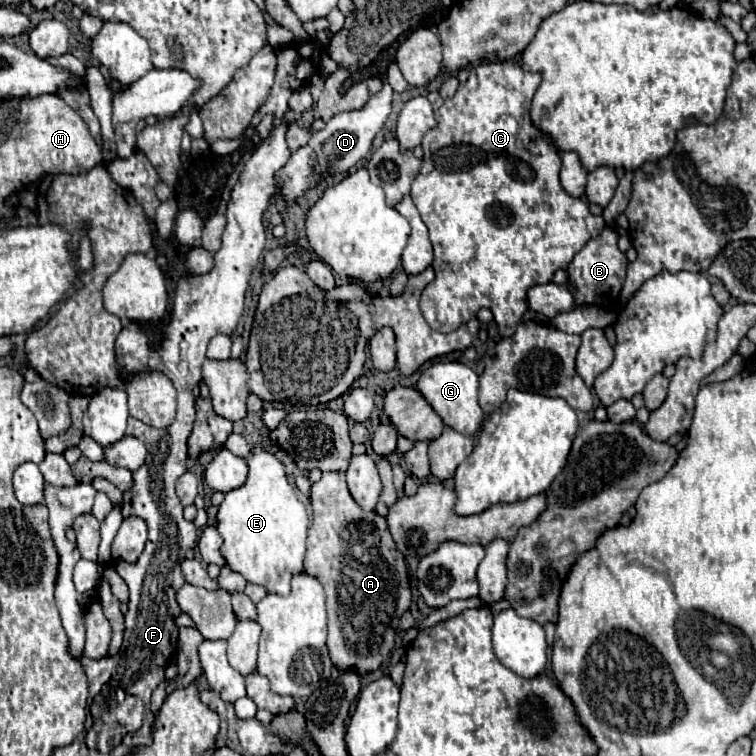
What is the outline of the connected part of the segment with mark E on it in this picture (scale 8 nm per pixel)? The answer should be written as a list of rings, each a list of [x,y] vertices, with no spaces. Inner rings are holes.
[[[252,449],[246,457],[250,467],[242,487],[226,493],[218,507],[218,533],[224,539],[222,557],[226,567],[240,573],[248,583],[262,585],[268,593],[290,593],[290,579],[304,571],[306,531],[310,525],[304,503],[288,485],[282,463],[266,449]]]

